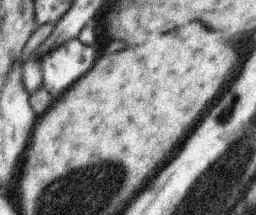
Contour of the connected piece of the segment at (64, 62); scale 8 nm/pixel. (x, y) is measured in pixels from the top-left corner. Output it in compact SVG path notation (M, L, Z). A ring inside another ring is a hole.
M71 39L49 51L43 57L43 71L45 71L45 87L53 97L65 93L71 85L75 85L97 61L97 49L79 41Z

